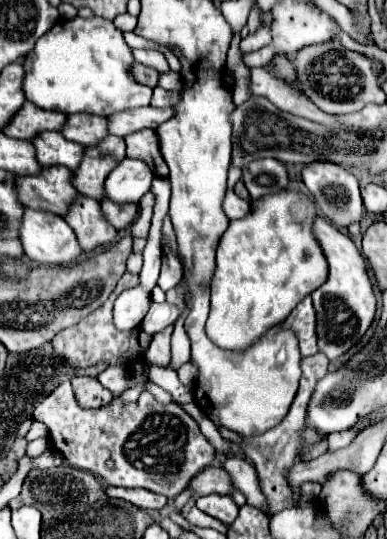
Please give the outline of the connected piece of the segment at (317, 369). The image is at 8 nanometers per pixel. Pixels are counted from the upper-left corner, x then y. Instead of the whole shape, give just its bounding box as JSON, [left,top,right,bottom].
[244,352,328,514]

